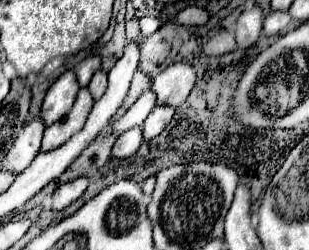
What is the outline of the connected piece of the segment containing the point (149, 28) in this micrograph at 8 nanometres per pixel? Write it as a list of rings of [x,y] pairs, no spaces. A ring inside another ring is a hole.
[[[141,17],[139,23],[141,23],[141,33],[143,33],[143,37],[155,33],[155,31],[161,27],[161,23],[159,23],[157,17]]]

